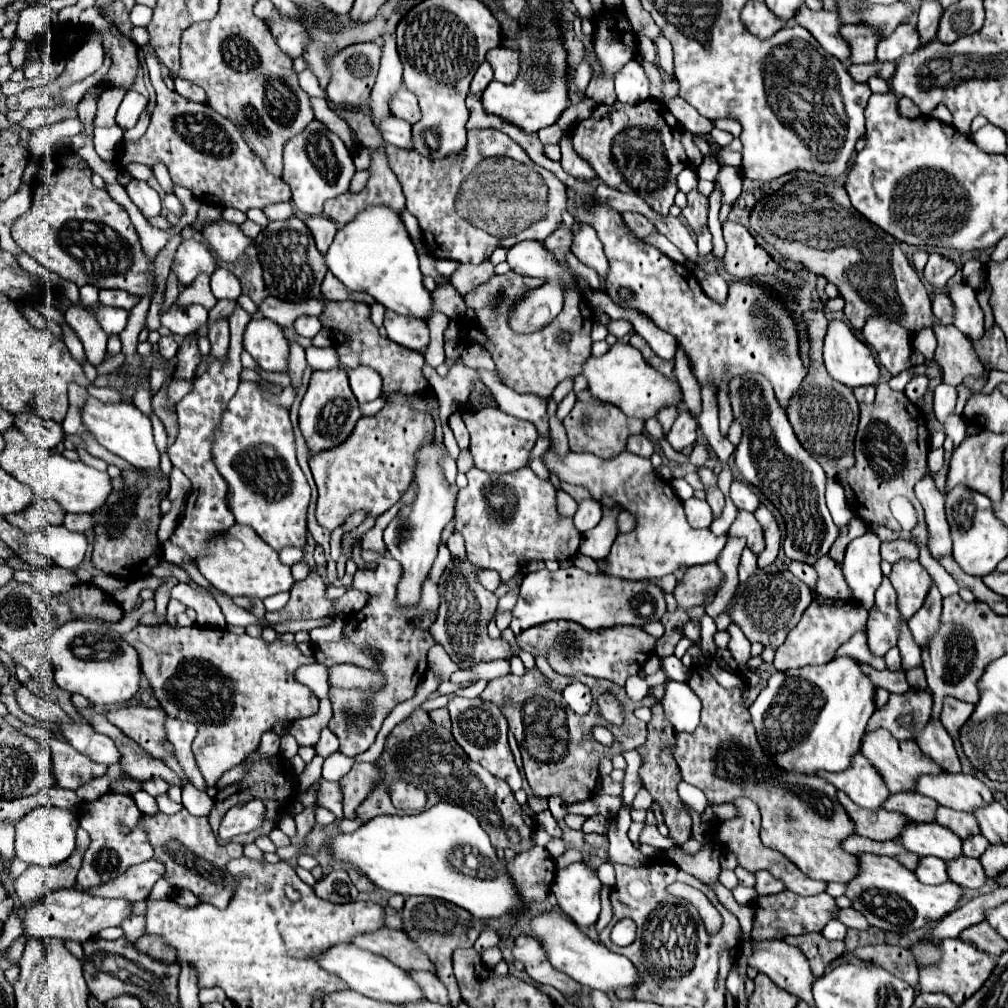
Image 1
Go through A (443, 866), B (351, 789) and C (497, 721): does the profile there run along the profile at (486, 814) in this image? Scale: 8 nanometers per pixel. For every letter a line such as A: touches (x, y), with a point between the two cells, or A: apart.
A: touches (469, 812)
B: touches (382, 769)
C: touches (479, 763)

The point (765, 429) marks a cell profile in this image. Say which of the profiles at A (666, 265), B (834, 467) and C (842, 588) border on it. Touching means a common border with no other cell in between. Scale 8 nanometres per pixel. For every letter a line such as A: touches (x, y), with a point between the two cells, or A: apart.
A: touches (769, 382)
B: touches (803, 446)
C: touches (820, 558)

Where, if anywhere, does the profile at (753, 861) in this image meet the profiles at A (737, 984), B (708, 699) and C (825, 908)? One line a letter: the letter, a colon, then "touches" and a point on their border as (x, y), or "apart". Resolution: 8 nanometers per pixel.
A: apart
B: touches (774, 848)
C: touches (804, 895)

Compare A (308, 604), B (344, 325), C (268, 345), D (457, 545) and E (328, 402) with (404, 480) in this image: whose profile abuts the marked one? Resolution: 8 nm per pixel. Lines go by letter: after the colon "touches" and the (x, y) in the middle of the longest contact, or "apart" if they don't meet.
A: apart
B: touches (398, 391)
C: apart
D: apart
E: touches (340, 442)

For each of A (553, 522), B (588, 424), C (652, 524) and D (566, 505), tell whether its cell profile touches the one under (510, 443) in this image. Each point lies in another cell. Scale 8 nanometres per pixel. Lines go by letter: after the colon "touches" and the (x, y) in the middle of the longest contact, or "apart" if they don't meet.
A: touches (499, 472)
B: apart
C: touches (521, 418)
D: apart

